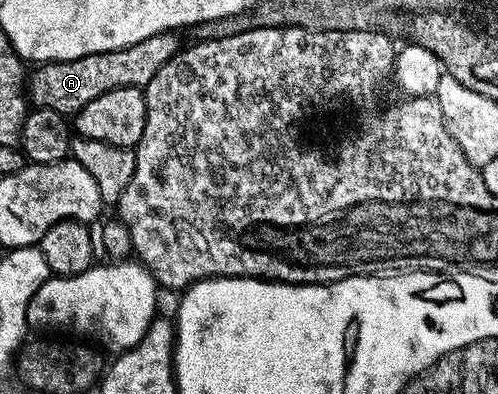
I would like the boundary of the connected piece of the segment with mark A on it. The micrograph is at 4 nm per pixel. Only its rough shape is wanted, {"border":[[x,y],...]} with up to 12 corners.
{"border":[[174,31],[43,63],[28,99],[67,117],[141,87],[180,50]]}

